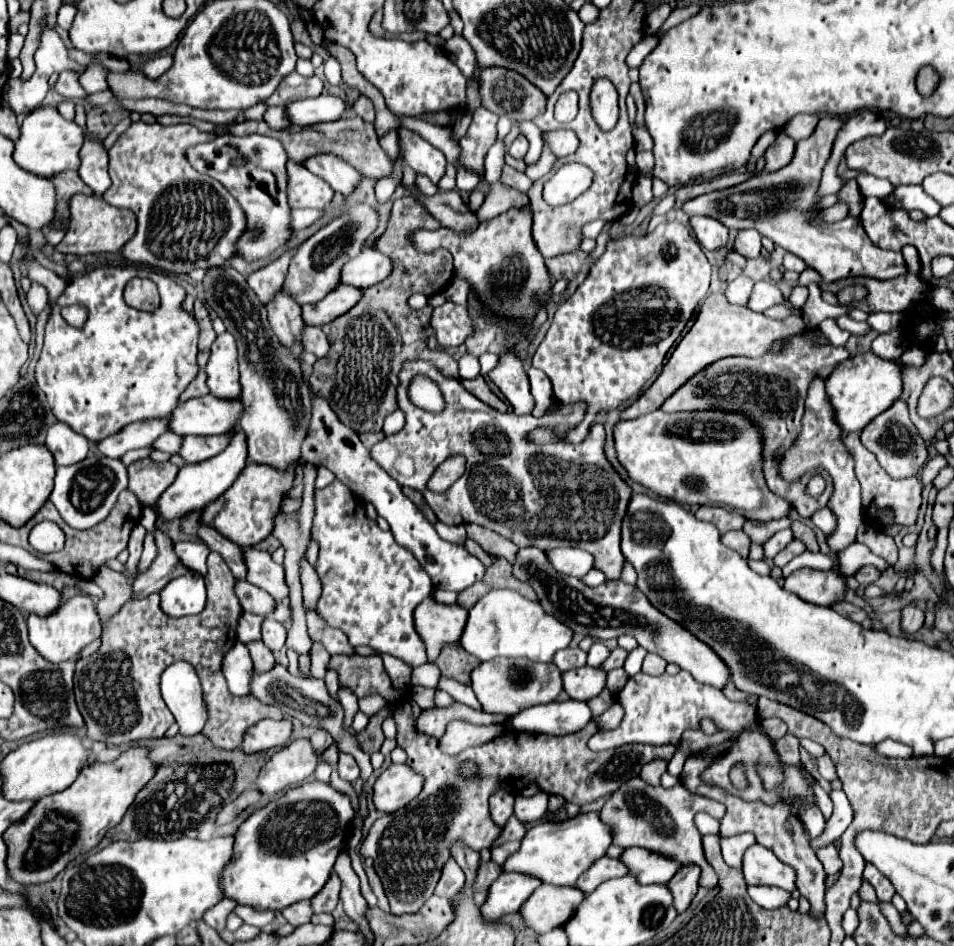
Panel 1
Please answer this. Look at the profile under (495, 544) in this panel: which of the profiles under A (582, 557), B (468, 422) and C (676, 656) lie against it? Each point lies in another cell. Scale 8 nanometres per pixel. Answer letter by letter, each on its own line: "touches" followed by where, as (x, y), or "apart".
A: apart
B: touches (494, 531)
C: touches (516, 556)

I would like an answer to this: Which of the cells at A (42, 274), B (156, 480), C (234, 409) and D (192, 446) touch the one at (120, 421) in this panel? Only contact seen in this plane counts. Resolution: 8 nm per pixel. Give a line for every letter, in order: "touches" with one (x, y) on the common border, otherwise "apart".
A: touches (61, 294)
B: apart
C: touches (172, 409)
D: apart

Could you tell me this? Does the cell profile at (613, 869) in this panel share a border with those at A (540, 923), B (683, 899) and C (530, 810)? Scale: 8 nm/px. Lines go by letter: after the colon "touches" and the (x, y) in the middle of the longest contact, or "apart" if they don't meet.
A: touches (580, 889)
B: apart
C: apart

